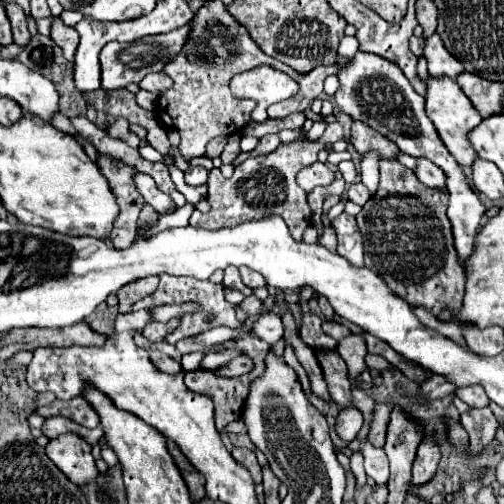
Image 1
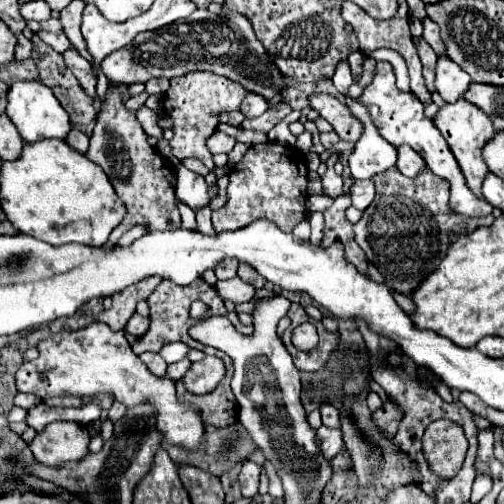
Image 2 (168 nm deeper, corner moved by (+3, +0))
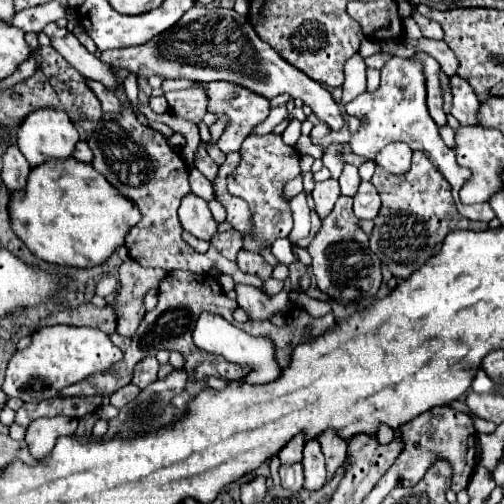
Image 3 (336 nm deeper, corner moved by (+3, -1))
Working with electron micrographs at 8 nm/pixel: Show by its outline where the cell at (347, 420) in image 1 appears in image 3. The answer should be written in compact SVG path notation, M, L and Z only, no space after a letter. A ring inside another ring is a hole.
M308 441L304 445L304 487L308 491L318 491L322 489L326 481L326 467L324 467L324 455L320 451L318 441Z

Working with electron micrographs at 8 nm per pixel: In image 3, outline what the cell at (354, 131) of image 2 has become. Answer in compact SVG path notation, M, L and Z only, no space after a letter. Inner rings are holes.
M194 5L184 17L154 37L144 45L110 49L100 55L100 59L112 67L126 67L136 77L160 75L164 79L192 79L192 81L230 81L238 83L266 99L274 99L282 93L292 95L292 99L302 99L314 115L324 121L332 131L342 129L344 119L338 103L332 95L308 75L298 71L294 65L286 63L268 43L264 43L248 17L238 15L234 9L222 9L214 5Z

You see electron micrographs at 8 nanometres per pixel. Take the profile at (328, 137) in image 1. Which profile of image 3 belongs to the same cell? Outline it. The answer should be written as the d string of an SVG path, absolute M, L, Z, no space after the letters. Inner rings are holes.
M250 135L242 143L242 161L228 175L228 193L248 203L252 211L254 229L252 235L244 235L244 249L260 253L264 245L274 243L280 237L288 237L292 231L292 211L288 201L282 197L282 187L300 175L300 155L294 147L284 145L280 135Z

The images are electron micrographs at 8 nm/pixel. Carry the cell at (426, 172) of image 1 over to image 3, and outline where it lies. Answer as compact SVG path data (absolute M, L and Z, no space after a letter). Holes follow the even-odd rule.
M390 143L376 155L376 163L390 173L406 173L410 169L412 151L406 143Z

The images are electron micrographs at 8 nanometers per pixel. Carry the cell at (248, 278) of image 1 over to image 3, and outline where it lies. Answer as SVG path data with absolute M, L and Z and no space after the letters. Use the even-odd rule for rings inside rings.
M240 251L238 253L238 267L242 271L258 275L262 279L268 279L272 275L272 267L264 261L264 257L260 253L252 253L252 251Z

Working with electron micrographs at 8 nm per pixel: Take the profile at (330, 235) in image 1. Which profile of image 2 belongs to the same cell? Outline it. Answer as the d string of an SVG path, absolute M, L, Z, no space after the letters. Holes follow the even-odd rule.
M312 212L312 214L308 214L308 222L310 222L310 226L312 226L310 242L322 244L322 238L324 238L324 218L322 218L322 212Z

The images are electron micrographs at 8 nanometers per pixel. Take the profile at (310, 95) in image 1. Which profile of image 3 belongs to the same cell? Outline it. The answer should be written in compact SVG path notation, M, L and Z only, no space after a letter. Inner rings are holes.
M194 85L184 91L172 91L164 95L168 99L170 111L182 119L200 123L206 113L206 95L200 85Z

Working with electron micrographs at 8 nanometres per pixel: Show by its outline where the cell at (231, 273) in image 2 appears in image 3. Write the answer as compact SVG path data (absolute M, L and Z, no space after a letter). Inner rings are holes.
M228 231L228 233L218 233L212 239L212 245L230 261L236 261L236 253L242 249L242 233L238 231Z

